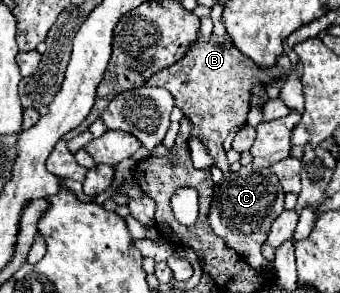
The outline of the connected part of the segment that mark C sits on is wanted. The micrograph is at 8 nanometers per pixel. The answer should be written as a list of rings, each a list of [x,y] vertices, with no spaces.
[[[251,164],[241,166],[239,172],[229,172],[221,178],[221,182],[213,190],[213,202],[209,210],[209,226],[211,230],[225,240],[229,248],[233,248],[245,262],[255,270],[269,270],[271,262],[261,256],[261,246],[269,234],[269,226],[283,212],[285,190],[279,184],[279,178],[271,172],[271,168],[253,170]]]

